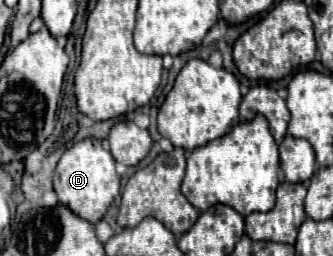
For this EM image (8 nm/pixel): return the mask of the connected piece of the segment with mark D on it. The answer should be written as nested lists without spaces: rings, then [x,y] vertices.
[[[85,137],[61,155],[53,177],[53,189],[59,195],[59,203],[71,207],[71,211],[75,211],[75,215],[79,215],[81,219],[97,223],[99,219],[103,219],[111,201],[119,195],[119,181],[121,177],[115,171],[113,155],[101,145],[99,139]]]

